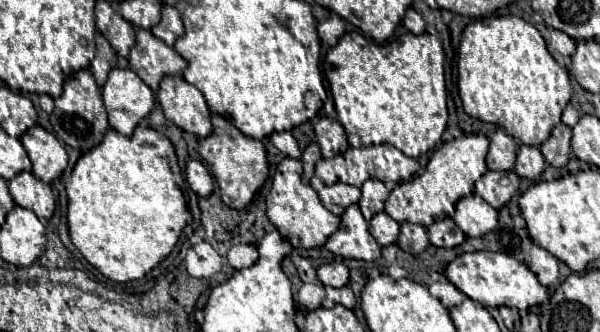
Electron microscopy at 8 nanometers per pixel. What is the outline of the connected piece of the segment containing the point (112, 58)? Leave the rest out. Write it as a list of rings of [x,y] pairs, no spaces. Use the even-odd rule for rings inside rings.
[[[101,33],[95,35],[95,43],[97,43],[97,51],[95,51],[95,59],[93,59],[91,65],[89,65],[89,71],[93,73],[97,85],[103,87],[105,81],[107,81],[109,71],[111,71],[111,69],[115,67],[115,63],[117,63],[117,55],[115,55],[115,51],[111,49],[111,45],[107,43],[107,39],[105,39]]]

